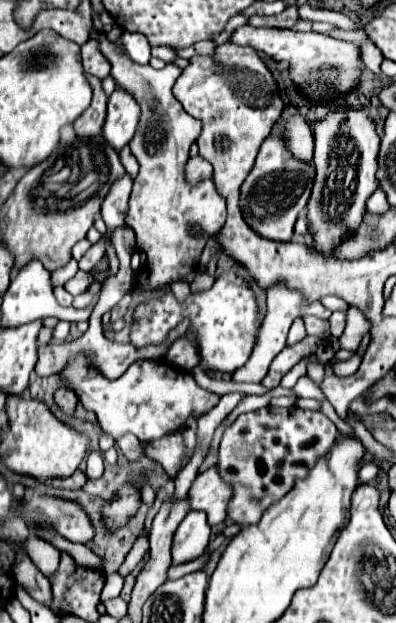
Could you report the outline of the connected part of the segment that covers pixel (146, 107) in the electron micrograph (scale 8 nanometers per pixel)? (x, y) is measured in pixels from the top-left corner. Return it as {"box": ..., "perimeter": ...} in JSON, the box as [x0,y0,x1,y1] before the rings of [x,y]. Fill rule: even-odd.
{"box":[91,30,225,290],"perimeter":[[[93,30],[91,38],[101,40],[101,52],[111,62],[111,76],[117,80],[117,86],[131,92],[141,104],[141,120],[131,140],[133,144],[129,144],[139,162],[139,176],[133,182],[125,222],[133,228],[141,254],[137,280],[145,290],[155,290],[167,286],[175,278],[185,278],[197,268],[205,242],[225,224],[225,198],[217,192],[213,178],[205,178],[197,184],[191,184],[185,178],[189,146],[197,140],[201,122],[191,118],[171,92],[181,68],[175,64],[167,64],[163,70],[139,66],[103,34]]]}

